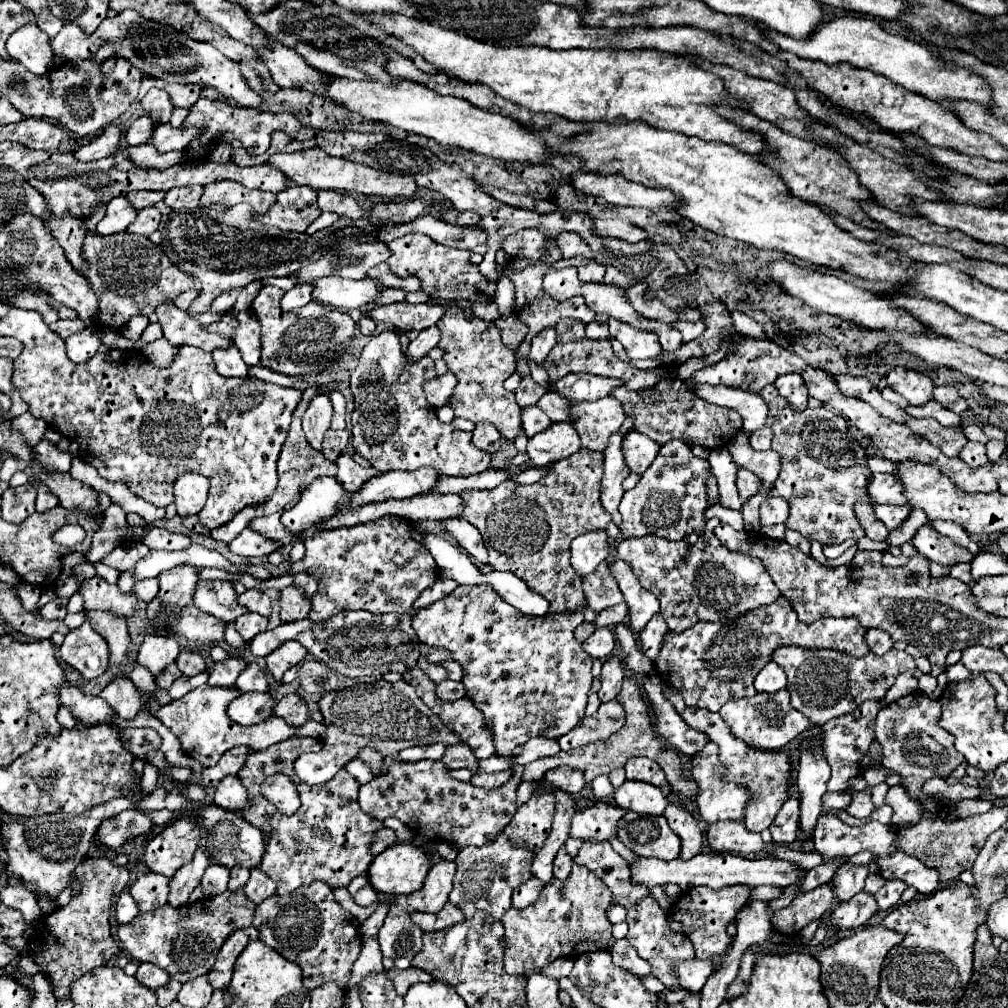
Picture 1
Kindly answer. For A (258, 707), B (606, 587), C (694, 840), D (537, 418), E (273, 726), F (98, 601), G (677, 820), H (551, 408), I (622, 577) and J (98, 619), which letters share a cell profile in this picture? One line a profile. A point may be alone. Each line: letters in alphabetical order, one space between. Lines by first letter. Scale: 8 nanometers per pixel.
A
B
C G
D
E
F
H
I
J

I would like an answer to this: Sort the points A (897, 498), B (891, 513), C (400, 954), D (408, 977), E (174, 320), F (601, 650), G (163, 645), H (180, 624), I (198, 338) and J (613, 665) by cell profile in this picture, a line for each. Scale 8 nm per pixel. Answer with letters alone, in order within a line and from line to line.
A
B
C
D
E I
F
G
H
J

